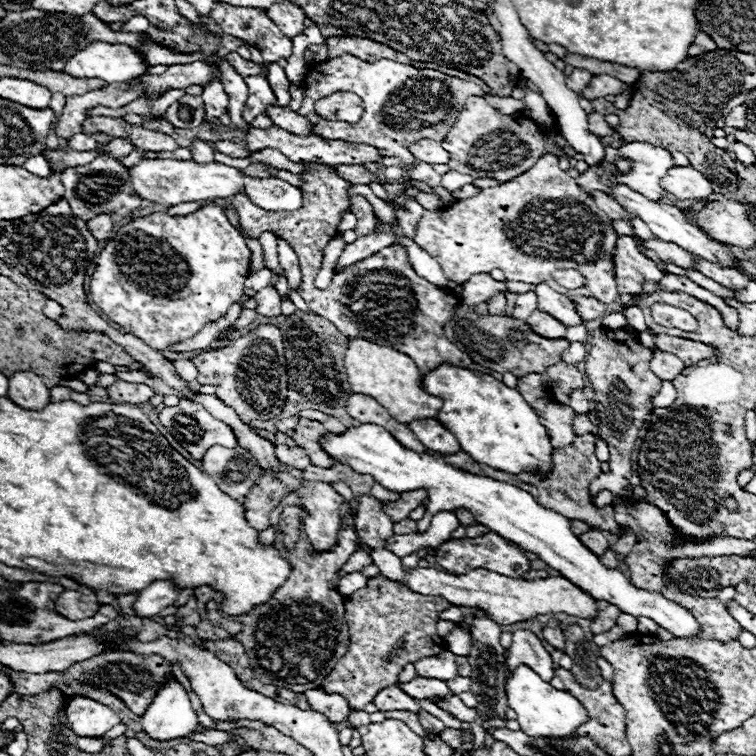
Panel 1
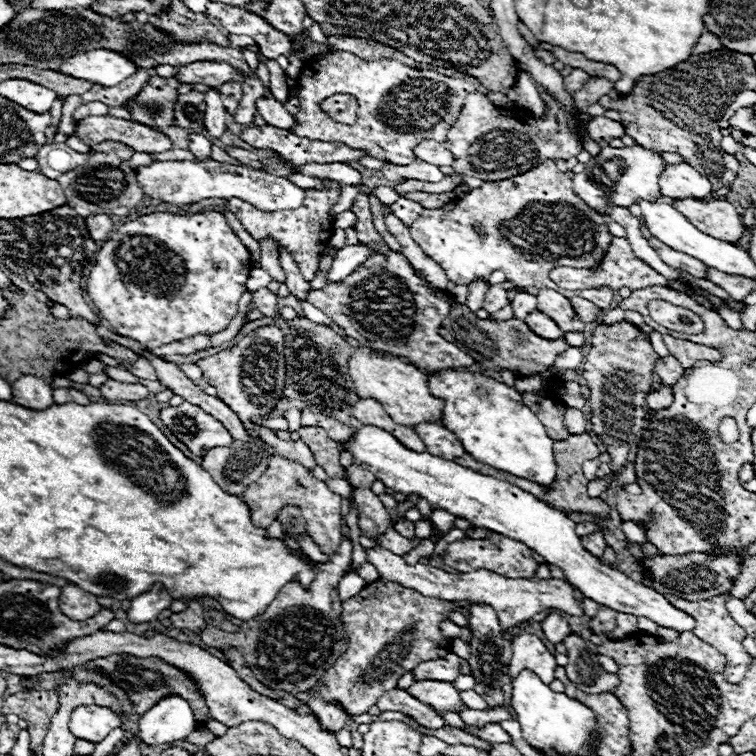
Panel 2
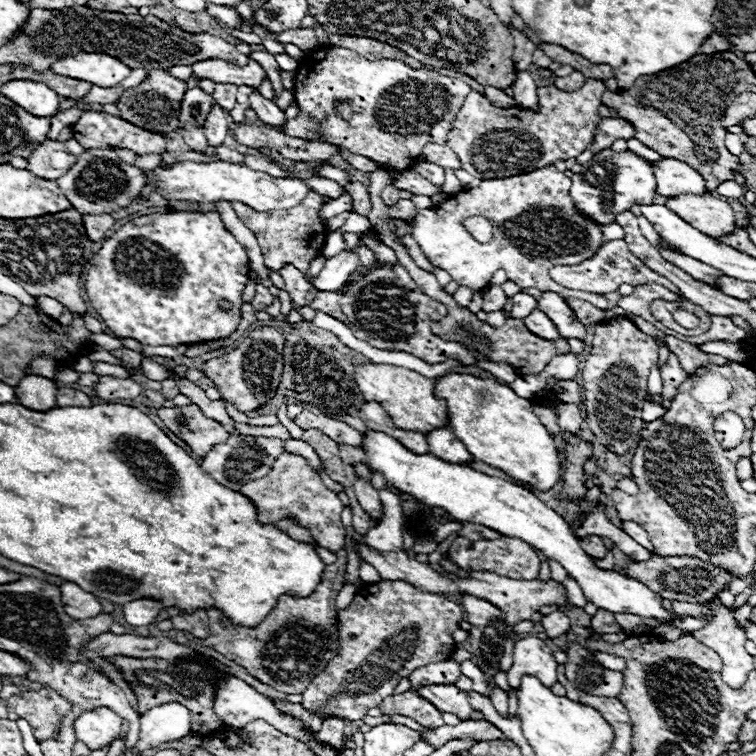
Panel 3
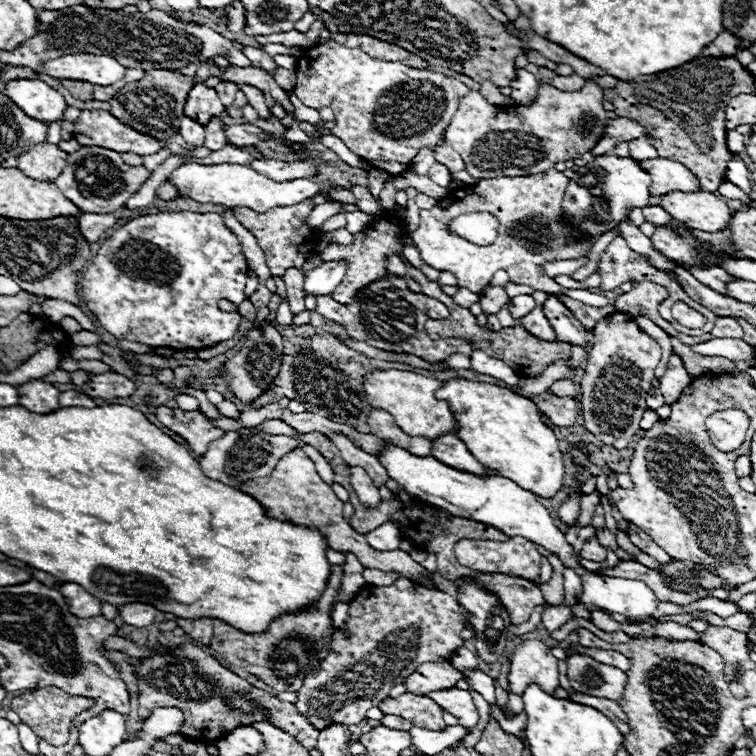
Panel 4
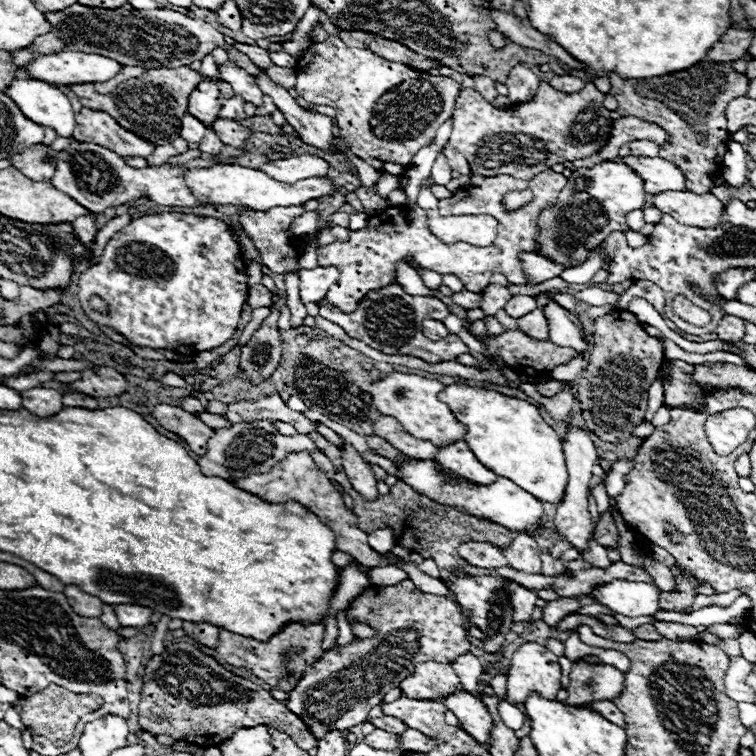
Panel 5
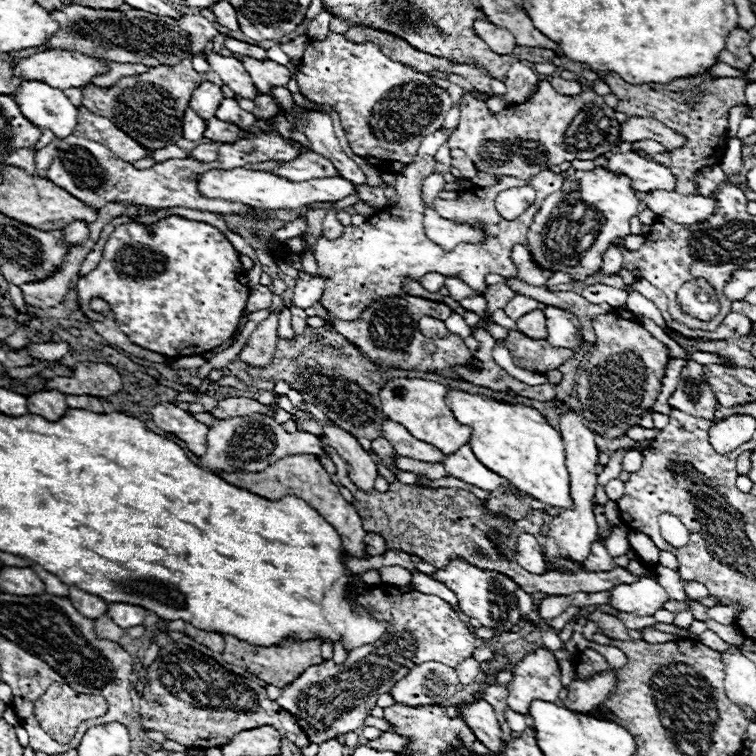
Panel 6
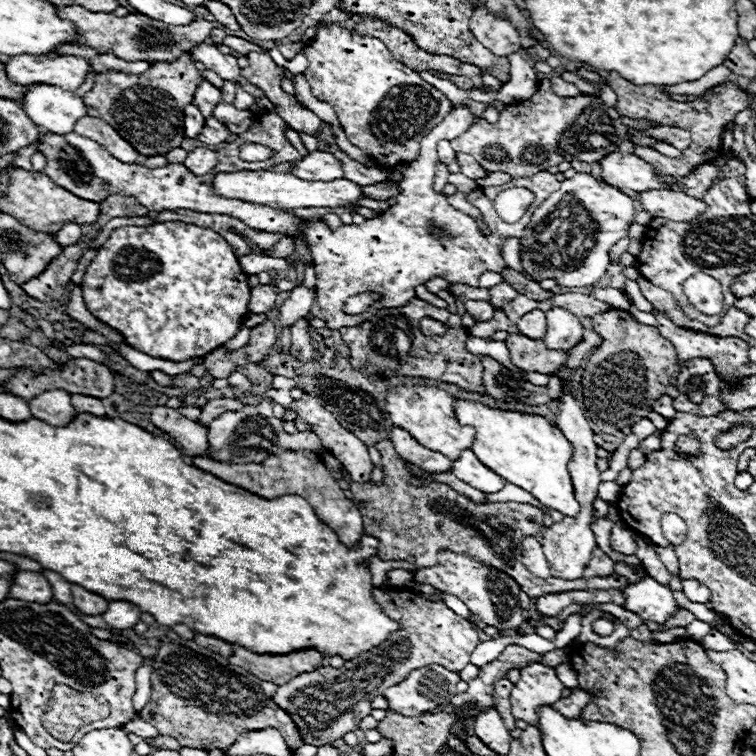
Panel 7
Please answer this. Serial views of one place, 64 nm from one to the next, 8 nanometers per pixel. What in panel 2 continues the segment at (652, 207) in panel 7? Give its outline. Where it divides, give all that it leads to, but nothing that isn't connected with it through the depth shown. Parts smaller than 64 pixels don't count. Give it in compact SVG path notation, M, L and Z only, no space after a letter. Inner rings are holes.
M682 198L682 200L674 200L672 206L682 216L686 216L698 230L710 234L712 238L736 242L746 234L736 208L726 200Z

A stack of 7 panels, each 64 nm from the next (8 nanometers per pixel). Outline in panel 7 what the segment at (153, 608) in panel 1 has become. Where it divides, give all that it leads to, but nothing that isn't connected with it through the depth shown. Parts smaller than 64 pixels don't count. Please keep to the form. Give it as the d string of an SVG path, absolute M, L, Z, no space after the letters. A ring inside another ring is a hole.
M112 600L106 608L106 612L102 614L104 622L118 628L118 630L124 630L124 628L132 628L138 620L140 620L140 608L130 604L130 602L122 602L122 600Z

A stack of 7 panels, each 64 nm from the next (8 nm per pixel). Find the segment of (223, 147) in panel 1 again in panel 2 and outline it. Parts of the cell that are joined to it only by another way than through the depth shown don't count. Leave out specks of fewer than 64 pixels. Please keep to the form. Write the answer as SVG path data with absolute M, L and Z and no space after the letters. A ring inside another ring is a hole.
M228 148L226 150L232 158L236 158L238 162L242 162L242 164L246 164L246 166L250 166L250 168L264 168L262 166L262 162L260 162L260 158L256 156L256 154L252 154L252 152L248 152L248 150L242 150L242 148Z

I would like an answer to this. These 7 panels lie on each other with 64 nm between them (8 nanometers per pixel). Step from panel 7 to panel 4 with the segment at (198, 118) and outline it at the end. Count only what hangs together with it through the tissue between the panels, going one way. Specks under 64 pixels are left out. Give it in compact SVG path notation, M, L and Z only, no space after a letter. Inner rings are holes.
M182 118L180 124L180 136L190 144L190 146L202 146L204 142L204 126L194 122L192 118Z

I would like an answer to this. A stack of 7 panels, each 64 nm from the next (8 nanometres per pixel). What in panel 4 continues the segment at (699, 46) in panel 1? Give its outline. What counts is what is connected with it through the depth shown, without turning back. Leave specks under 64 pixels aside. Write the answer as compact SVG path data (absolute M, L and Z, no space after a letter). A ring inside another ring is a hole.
M722 32L718 34L718 38L714 42L710 42L704 50L702 56L720 56L720 58L728 58L728 56L736 56L742 50L742 40L730 32Z

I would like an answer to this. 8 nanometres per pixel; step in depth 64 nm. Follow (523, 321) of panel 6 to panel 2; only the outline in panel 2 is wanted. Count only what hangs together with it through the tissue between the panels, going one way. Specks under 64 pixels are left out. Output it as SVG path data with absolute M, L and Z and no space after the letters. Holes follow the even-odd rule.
M534 310L530 316L526 316L524 322L530 326L530 330L534 330L534 334L538 334L542 338L556 340L564 336L562 330L558 328L558 324L540 310Z

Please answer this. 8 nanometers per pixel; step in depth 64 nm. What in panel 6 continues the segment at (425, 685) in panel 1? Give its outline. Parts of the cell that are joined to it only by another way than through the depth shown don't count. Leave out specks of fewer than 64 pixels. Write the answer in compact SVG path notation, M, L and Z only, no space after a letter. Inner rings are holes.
M476 702L468 704L466 710L462 712L466 724L474 730L476 738L490 750L502 752L504 742L502 742L502 728L496 718L494 708L488 702Z

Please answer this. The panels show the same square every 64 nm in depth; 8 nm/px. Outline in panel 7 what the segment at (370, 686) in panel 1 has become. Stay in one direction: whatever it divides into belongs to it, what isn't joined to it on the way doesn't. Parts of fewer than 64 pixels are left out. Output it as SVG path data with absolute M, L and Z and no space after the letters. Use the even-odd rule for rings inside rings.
M376 588L372 596L388 618L402 624L402 630L394 632L380 648L346 662L342 668L318 668L312 674L300 674L282 686L276 686L272 700L278 702L282 710L290 712L290 718L294 718L306 744L332 744L346 732L356 730L358 722L372 712L370 702L376 696L382 696L386 688L400 684L416 668L440 664L448 670L460 672L480 644L472 622L454 614L444 602L430 602L412 590L392 588Z

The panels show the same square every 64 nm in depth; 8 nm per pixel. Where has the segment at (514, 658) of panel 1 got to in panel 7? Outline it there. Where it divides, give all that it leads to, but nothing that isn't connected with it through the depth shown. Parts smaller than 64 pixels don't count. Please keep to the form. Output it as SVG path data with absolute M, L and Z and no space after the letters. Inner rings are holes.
M532 662L520 670L522 676L514 684L510 704L516 720L524 720L530 726L536 726L540 716L540 706L550 706L562 698L564 684L558 680L556 672L542 662Z

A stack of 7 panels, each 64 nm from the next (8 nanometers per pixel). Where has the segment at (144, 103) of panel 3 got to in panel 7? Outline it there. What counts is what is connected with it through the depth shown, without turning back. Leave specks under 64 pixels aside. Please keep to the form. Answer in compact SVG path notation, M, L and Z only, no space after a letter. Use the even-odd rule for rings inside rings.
M188 58L178 60L162 60L154 62L144 74L134 76L126 72L110 72L98 74L94 88L84 94L84 102L88 108L94 108L104 120L126 138L140 154L158 156L166 154L172 148L180 146L184 140L184 106L192 102L194 90L200 82L214 82L214 86L222 86L224 80L216 72L200 74L196 66Z

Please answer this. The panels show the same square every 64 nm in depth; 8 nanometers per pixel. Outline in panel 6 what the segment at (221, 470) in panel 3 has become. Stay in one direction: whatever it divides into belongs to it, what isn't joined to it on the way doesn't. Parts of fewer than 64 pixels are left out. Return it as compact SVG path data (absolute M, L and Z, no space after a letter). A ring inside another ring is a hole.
M256 412L250 414L248 418L226 418L212 424L208 434L208 450L200 458L202 460L200 466L212 472L214 470L262 472L266 470L266 466L284 458L286 454L300 454L300 452L310 452L314 456L324 454L320 438L308 432L284 432L282 424L278 424L272 416Z

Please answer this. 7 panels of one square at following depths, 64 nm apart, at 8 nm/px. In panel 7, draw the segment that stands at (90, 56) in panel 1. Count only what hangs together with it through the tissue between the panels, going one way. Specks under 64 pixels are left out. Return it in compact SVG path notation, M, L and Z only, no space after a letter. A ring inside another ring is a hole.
M12 56L6 62L6 76L20 86L54 84L64 90L76 90L84 84L90 62L80 56Z

